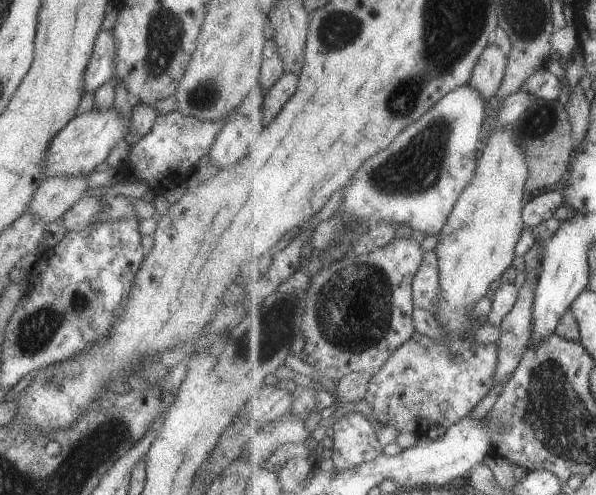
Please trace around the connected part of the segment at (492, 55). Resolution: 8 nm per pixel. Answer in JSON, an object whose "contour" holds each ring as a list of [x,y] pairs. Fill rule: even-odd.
{"contour":[[[489,44],[489,47],[479,55],[475,64],[471,85],[486,98],[493,97],[497,89],[501,87],[507,69],[507,55],[505,51],[495,44]]]}

